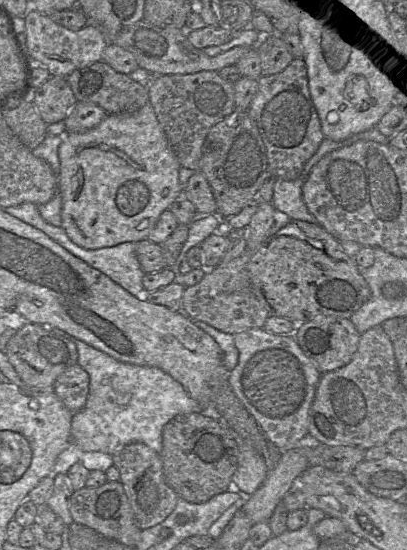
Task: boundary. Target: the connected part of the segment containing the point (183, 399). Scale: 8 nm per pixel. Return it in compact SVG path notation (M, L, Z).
M61 329L57 331L76 345L78 364L89 375L86 404L74 413L71 423L71 441L85 452L114 455L130 443L141 442L160 455L164 426L179 414L202 412L184 387L163 370L121 362Z

